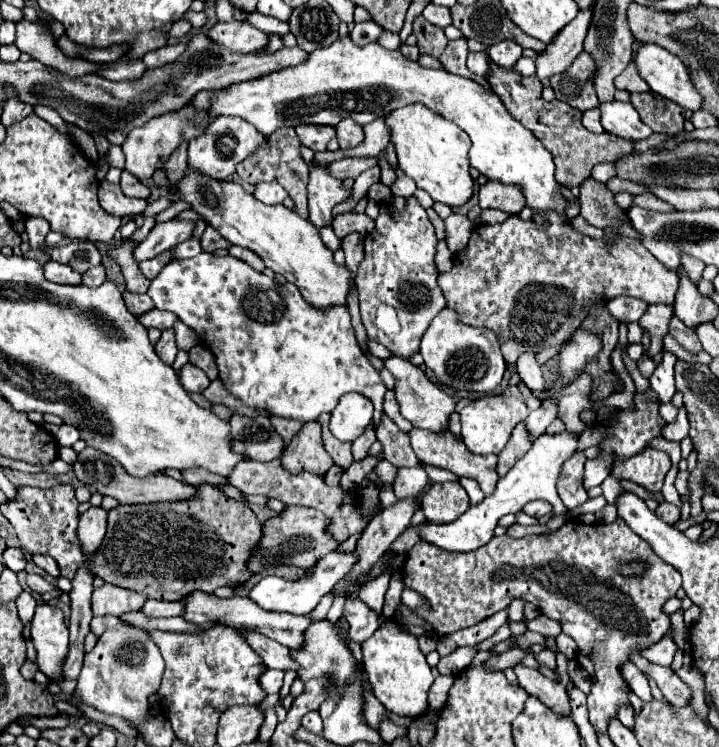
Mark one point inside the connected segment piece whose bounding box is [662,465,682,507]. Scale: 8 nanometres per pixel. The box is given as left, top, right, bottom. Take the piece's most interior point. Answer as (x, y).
(669, 493)

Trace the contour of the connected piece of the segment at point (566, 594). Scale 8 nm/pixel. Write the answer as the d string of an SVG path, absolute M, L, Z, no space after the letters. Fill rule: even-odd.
M618 517L610 525L584 525L570 519L552 535L530 535L520 539L510 535L492 537L490 543L472 553L450 553L418 541L410 551L410 559L404 563L404 583L428 601L430 609L414 609L412 613L432 625L440 637L476 625L486 617L508 609L514 599L530 601L538 605L546 617L560 621L562 631L578 643L578 663L592 677L592 691L588 695L590 723L596 731L606 731L608 719L616 717L618 703L628 703L630 689L622 679L622 665L628 661L628 653L640 653L640 649L660 641L670 629L670 617L662 613L662 605L666 599L676 595L682 585L682 577L674 567L660 561L652 547ZM632 559L648 563L644 577L622 577L616 571L618 563L628 563Z

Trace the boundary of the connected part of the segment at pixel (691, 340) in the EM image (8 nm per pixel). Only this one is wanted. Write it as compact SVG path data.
M672 319L670 321L670 335L682 345L682 347L686 347L688 351L694 351L694 353L698 353L698 351L702 351L702 345L700 345L700 341L698 341L698 337L696 337L696 331L694 329L690 329L690 327L686 327L680 319Z

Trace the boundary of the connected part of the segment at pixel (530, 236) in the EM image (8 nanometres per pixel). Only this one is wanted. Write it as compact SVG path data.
M510 215L504 223L500 225L478 225L474 227L472 231L472 237L470 237L470 243L468 243L468 249L460 255L454 257L454 267L452 271L448 273L442 273L438 277L438 285L442 285L442 293L446 297L446 305L450 309L454 309L458 315L460 315L460 321L462 323L468 323L468 325L476 325L476 327L486 327L490 331L496 333L498 341L500 341L500 349L502 349L502 355L506 359L506 363L514 365L518 355L520 353L538 353L542 351L544 347L548 345L560 345L564 341L568 341L574 331L578 329L578 325L584 321L584 317L588 315L588 309L596 303L596 301L612 301L620 295L626 295L626 297L636 297L636 299L642 299L644 303L648 305L654 305L654 303L672 303L674 301L674 295L676 295L676 287L678 287L678 273L676 271L670 271L666 269L650 251L644 251L642 243L638 239L628 239L628 237L616 237L612 243L606 241L606 237L602 239L592 239L580 231L576 231L572 227L572 223L564 223L564 219L560 219L560 215L548 215L548 223L544 223L544 227L536 227L536 223L530 221L522 221L518 215Z

